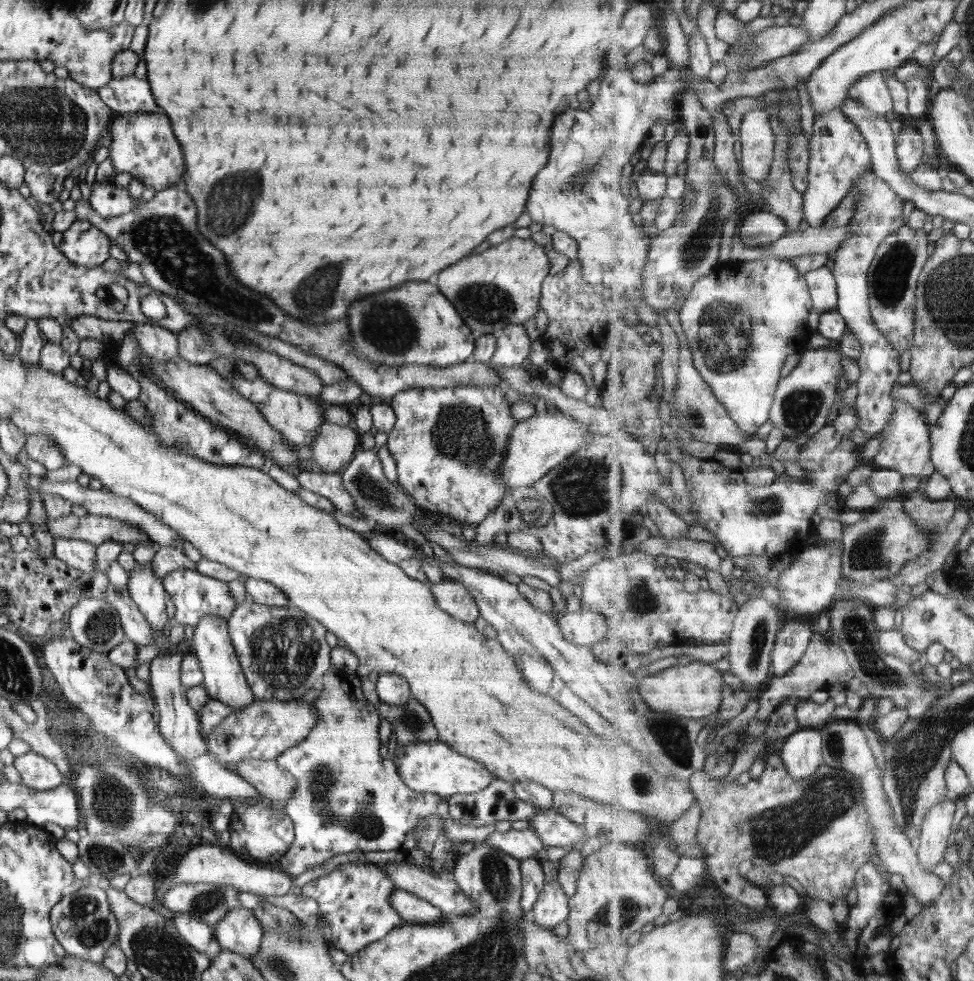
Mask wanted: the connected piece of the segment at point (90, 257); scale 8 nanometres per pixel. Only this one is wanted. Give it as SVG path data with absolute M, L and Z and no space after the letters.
M77 220L63 232L59 250L77 267L101 267L110 258L110 239L92 223Z

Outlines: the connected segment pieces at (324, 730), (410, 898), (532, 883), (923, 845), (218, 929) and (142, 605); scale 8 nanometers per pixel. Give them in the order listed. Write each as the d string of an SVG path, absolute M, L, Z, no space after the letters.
M332 666L321 679L324 685L322 694L313 702L318 711L317 723L310 729L309 735L293 747L282 751L275 762L296 778L297 789L284 807L294 823L295 839L291 847L277 860L279 866L292 878L300 876L316 864L324 864L336 854L348 852L390 852L398 850L404 853L417 848L417 824L429 816L438 816L443 822L443 832L451 844L459 842L482 842L496 827L494 824L468 826L456 822L447 814L448 801L434 793L421 793L412 790L400 780L397 768L389 759L380 756L380 716L374 706L366 700L362 691L360 676L354 671Z
M395 889L389 899L392 908L408 923L436 924L445 915L437 906L405 890Z
M533 857L522 859L521 868L521 899L522 911L528 914L533 911L534 903L538 900L540 892L545 885L544 873L539 859Z
M952 795L943 803L935 804L924 821L918 849L923 865L932 872L937 864L947 860L950 838L956 826L956 814L958 814L958 804L956 796Z
M242 907L230 910L215 926L215 935L222 950L229 950L248 960L259 951L264 929L252 911Z
M135 563L127 582L130 598L146 617L150 628L164 638L164 628L169 620L166 614L166 591L163 578L154 571L152 564Z

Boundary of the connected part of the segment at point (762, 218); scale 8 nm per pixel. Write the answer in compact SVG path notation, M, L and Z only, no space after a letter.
M771 209L740 218L738 235L742 236L745 243L752 246L776 242L790 234L788 222Z

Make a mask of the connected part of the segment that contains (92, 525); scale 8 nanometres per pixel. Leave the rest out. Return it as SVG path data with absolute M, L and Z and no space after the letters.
M70 513L62 518L47 518L45 525L54 539L83 540L95 545L112 540L120 543L149 540L146 531L109 516L87 514L78 517Z

